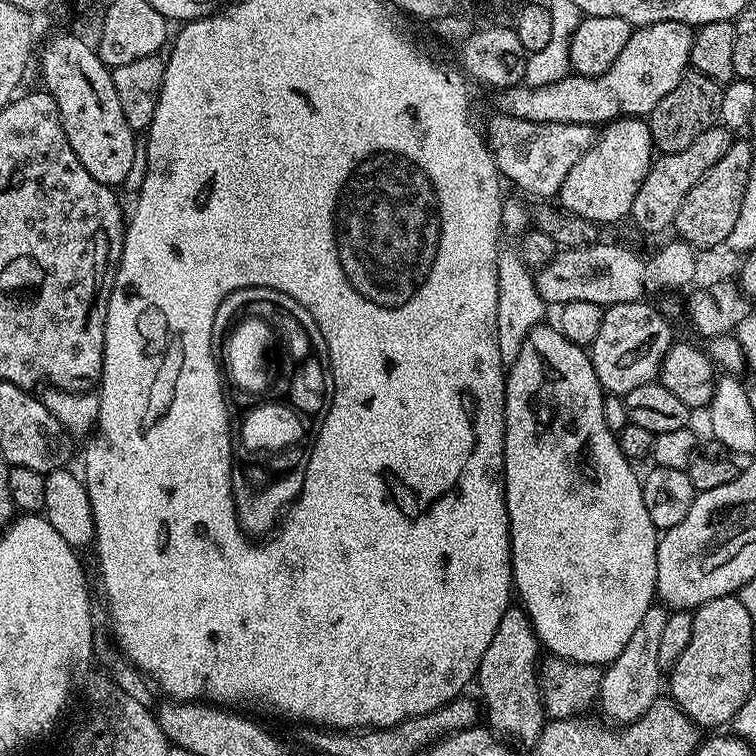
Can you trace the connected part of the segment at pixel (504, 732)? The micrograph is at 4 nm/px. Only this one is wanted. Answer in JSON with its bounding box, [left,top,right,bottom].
[474,606,546,746]

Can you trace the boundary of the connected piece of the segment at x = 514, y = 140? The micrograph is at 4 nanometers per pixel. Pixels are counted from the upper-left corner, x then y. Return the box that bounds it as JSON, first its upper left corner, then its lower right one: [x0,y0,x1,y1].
[486,115,594,198]

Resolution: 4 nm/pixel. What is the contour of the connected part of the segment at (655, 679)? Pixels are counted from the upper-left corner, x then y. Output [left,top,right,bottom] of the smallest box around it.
[598,606,669,726]

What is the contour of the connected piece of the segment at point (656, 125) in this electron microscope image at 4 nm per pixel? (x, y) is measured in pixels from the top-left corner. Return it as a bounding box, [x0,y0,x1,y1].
[646,71,722,154]

